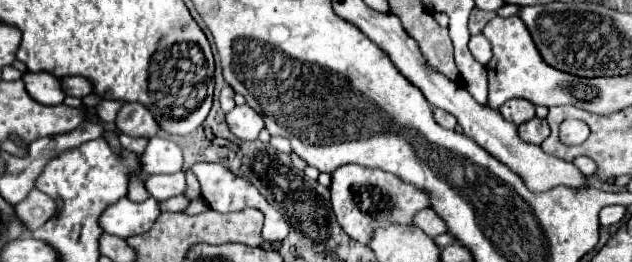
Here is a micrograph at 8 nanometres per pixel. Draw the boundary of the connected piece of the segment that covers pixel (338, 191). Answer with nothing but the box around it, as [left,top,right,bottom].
[331,164,429,244]

